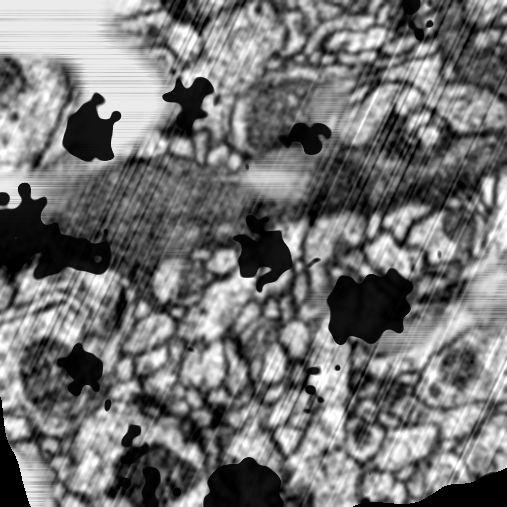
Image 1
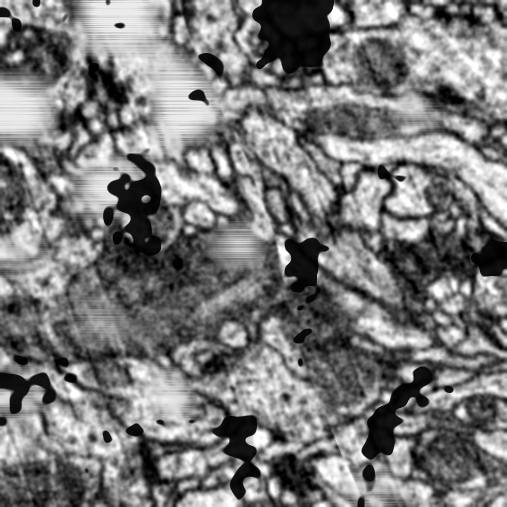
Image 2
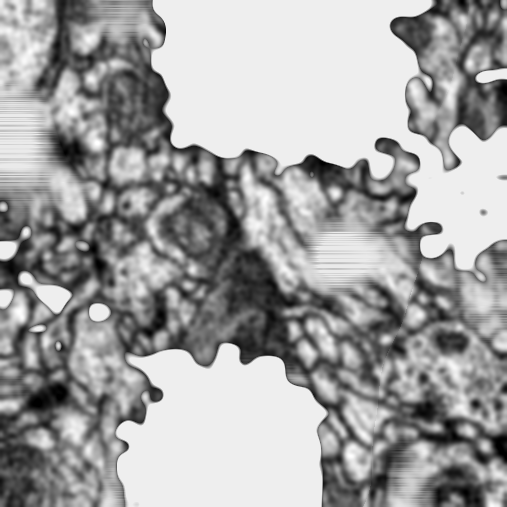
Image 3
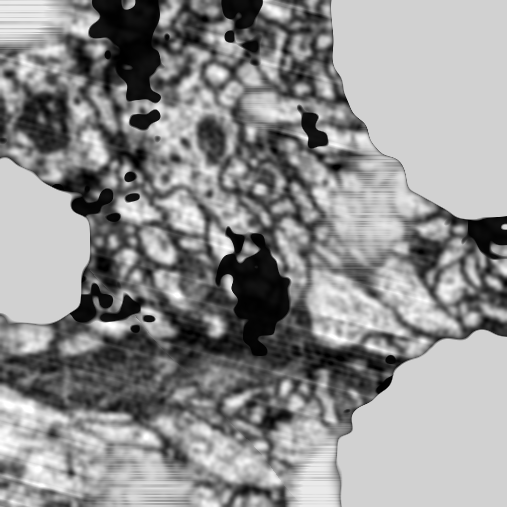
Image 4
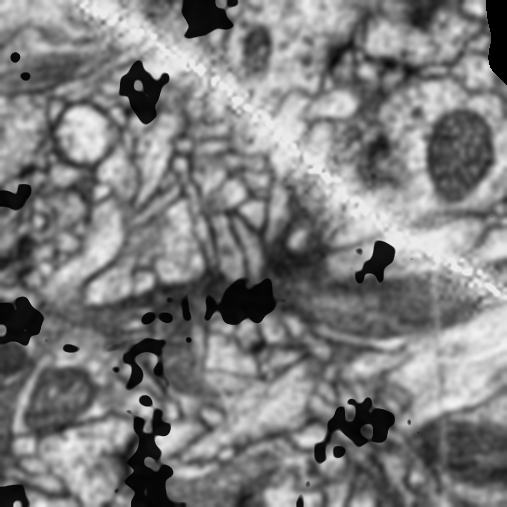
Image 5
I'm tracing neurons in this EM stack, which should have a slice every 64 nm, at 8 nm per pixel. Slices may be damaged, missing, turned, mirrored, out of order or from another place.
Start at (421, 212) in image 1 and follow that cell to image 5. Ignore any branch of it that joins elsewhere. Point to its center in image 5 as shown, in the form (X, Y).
(61, 176)

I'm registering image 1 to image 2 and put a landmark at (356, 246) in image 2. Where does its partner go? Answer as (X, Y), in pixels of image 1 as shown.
(360, 213)

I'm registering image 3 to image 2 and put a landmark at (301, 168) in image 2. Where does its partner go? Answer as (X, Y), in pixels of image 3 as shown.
(405, 279)

